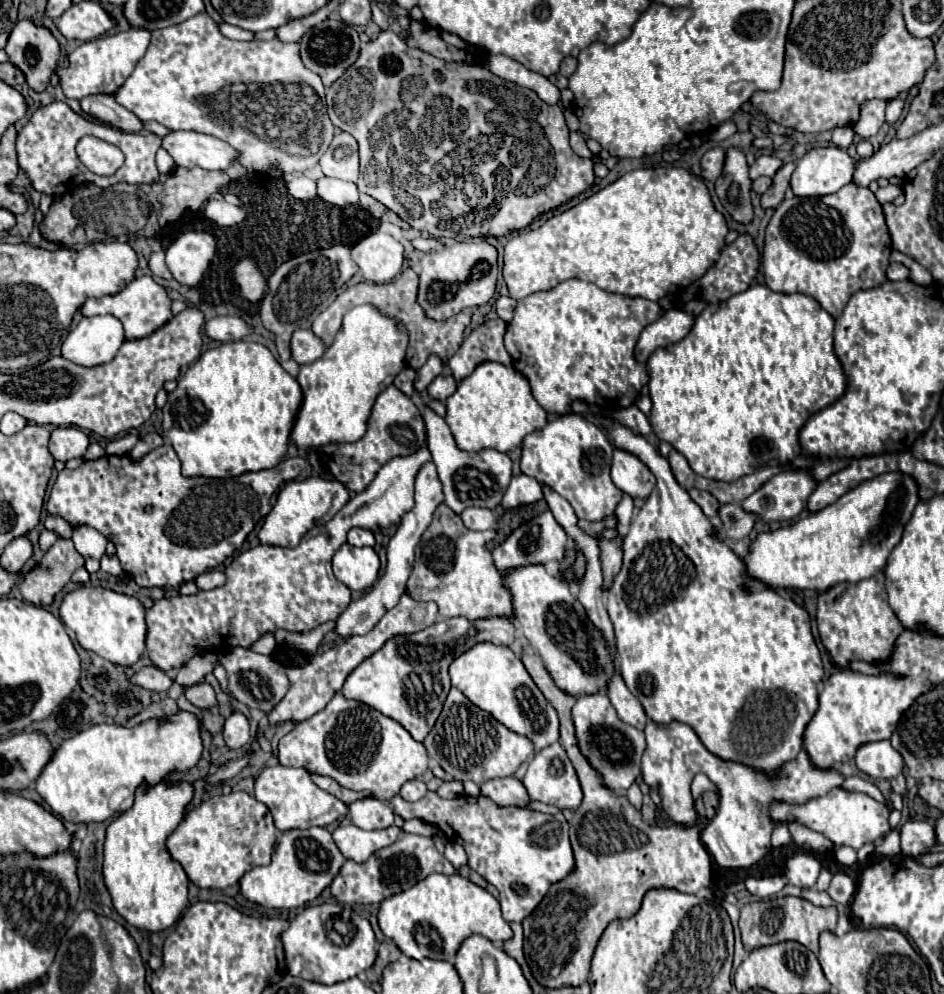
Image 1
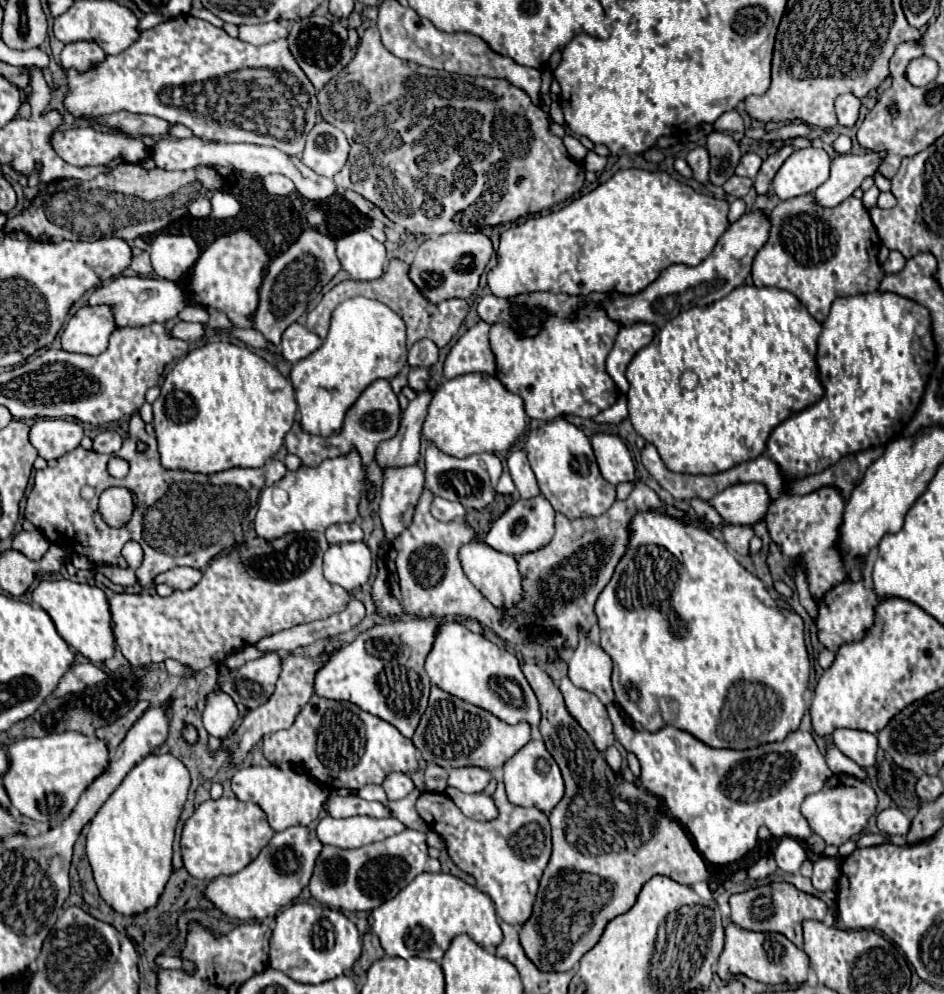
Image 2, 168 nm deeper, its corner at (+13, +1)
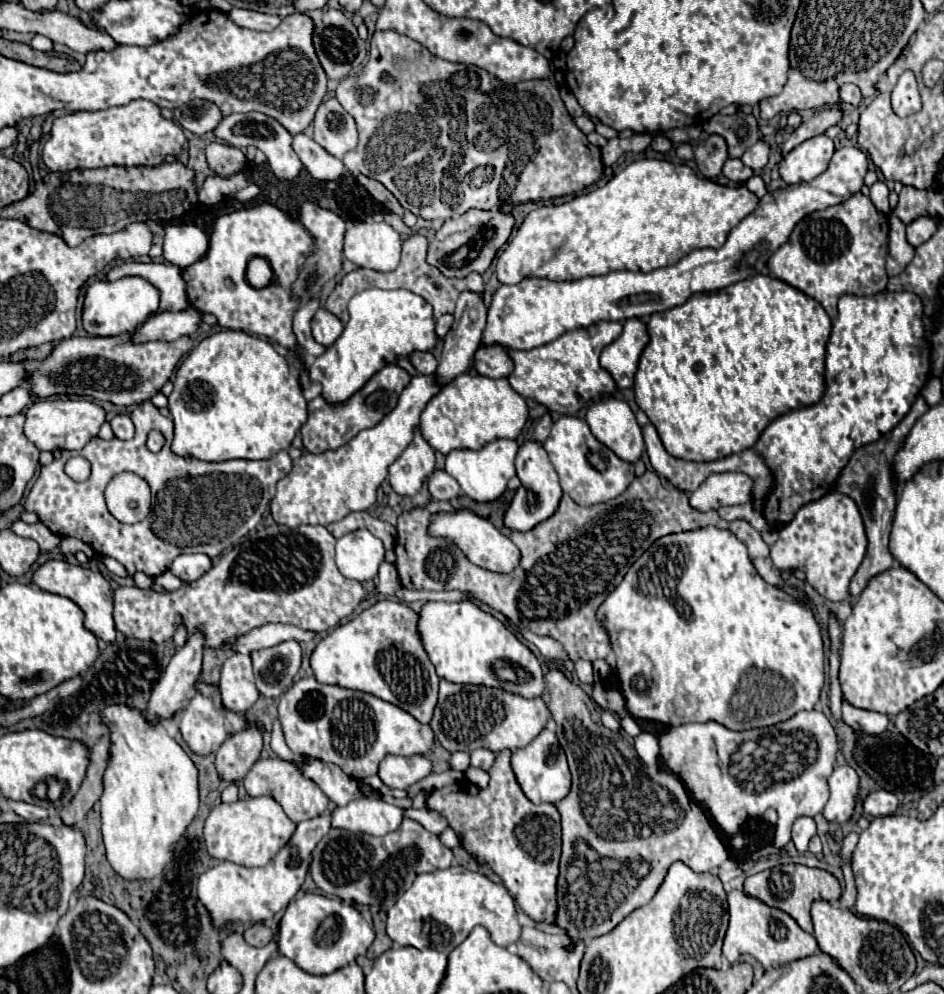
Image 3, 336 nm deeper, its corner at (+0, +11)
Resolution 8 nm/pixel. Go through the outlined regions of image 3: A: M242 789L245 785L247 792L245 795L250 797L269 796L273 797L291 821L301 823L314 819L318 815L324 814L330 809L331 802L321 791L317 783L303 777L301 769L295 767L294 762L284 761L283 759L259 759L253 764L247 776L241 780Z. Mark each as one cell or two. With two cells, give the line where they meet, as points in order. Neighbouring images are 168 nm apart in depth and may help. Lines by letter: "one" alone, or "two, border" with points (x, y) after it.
A: one

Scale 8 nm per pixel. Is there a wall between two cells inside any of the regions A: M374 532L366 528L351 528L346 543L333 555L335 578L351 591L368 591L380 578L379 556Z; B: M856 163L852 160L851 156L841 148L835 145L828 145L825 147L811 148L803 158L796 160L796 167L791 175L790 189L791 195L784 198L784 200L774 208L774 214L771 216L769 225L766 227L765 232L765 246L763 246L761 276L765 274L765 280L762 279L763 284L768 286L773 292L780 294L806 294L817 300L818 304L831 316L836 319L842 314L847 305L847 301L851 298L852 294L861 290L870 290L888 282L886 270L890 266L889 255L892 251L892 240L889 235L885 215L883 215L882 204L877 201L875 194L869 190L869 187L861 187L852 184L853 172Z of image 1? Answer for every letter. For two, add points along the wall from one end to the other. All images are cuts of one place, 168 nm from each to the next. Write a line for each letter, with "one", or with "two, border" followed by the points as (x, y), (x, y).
A: two, border (346, 543), (351, 543), (355, 546), (372, 546), (374, 548)
B: two, border (851, 183), (849, 182), (833, 193), (825, 195), (807, 197), (791, 195)

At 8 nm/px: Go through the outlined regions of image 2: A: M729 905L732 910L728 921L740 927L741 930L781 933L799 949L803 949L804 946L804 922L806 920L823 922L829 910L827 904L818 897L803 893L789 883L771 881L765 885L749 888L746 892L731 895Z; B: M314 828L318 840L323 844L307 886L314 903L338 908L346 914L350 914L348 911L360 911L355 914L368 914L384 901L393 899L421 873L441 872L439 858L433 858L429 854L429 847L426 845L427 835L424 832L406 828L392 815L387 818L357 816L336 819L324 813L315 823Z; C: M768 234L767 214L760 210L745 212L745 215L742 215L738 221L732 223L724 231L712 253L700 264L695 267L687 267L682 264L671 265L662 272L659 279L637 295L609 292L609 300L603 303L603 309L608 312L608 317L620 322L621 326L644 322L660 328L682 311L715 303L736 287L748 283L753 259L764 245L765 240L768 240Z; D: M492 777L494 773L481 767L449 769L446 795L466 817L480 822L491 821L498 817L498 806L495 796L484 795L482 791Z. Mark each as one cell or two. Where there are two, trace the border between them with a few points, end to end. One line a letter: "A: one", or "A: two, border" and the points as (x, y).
A: one
B: two, border (406, 828), (379, 841), (370, 842), (355, 848), (340, 848), (331, 844), (323, 845)
C: one
D: two, border (447, 787), (454, 787), (468, 793), (481, 792)

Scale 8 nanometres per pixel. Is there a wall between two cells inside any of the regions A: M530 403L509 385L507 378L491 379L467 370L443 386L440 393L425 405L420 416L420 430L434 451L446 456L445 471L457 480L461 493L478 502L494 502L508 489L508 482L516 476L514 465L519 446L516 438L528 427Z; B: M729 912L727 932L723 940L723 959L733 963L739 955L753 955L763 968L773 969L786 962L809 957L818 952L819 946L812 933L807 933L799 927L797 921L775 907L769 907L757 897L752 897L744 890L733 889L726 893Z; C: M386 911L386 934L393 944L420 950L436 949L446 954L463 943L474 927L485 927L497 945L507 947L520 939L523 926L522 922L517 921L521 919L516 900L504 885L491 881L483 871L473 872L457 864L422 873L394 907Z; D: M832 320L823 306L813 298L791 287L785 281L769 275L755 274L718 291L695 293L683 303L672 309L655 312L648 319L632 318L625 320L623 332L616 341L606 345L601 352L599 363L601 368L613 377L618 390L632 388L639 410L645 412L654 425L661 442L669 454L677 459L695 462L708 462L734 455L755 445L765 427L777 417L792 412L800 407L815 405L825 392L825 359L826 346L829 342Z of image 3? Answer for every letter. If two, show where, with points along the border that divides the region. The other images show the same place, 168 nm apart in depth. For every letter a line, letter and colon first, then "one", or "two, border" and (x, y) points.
A: two, border (515, 440), (513, 438), (497, 438), (478, 449), (458, 448), (452, 450), (446, 456)
B: one
C: one
D: two, border (645, 321), (648, 341), (640, 352), (632, 387)

